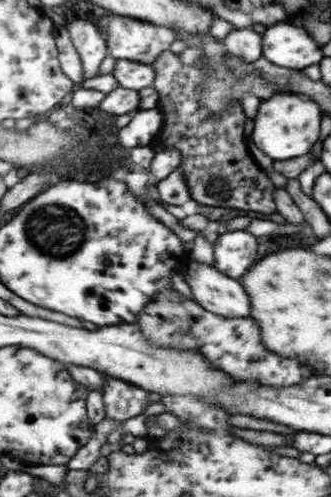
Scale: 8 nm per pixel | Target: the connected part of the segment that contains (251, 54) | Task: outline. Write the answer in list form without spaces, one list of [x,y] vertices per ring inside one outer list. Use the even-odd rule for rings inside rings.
[[[234,28],[222,42],[226,52],[243,62],[251,63],[262,57],[262,37],[253,28]]]

